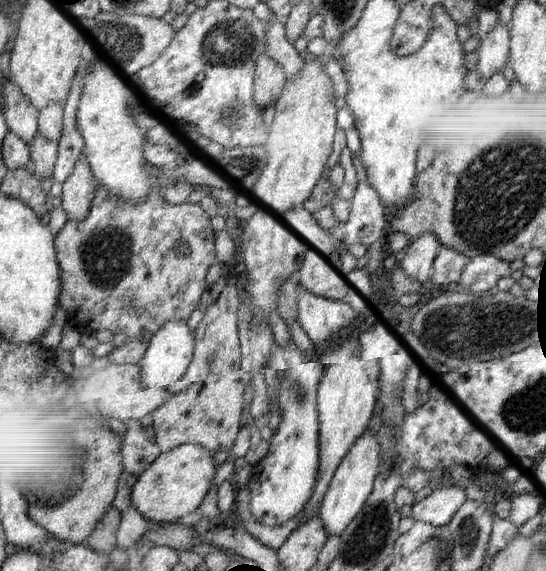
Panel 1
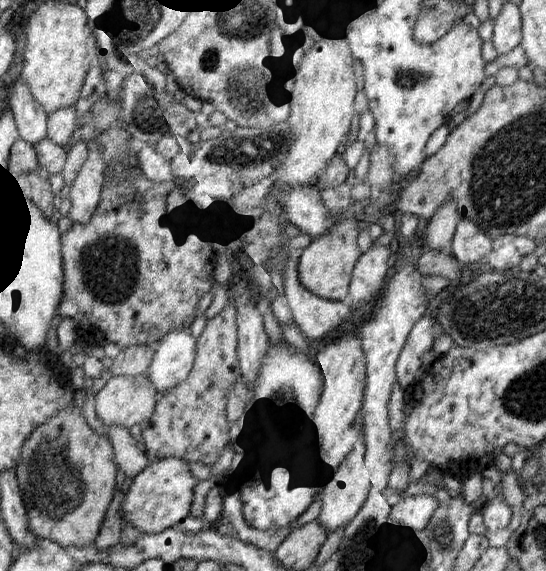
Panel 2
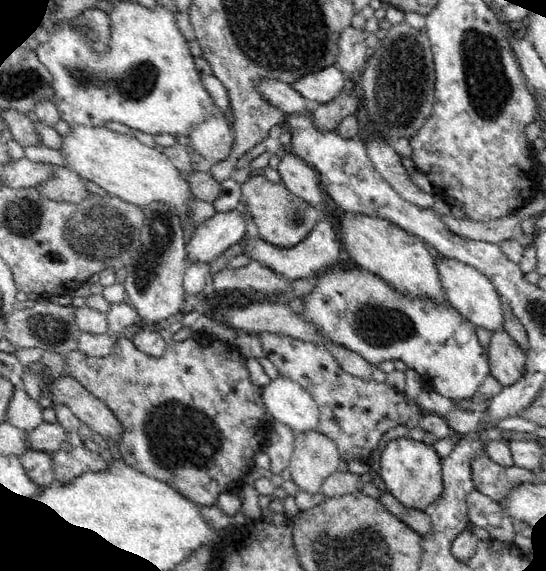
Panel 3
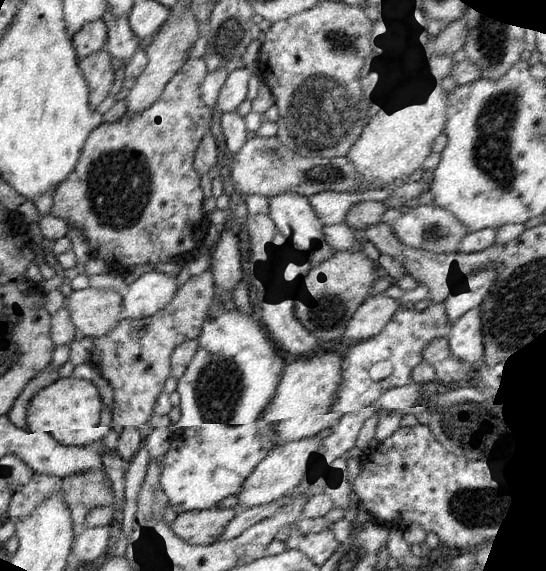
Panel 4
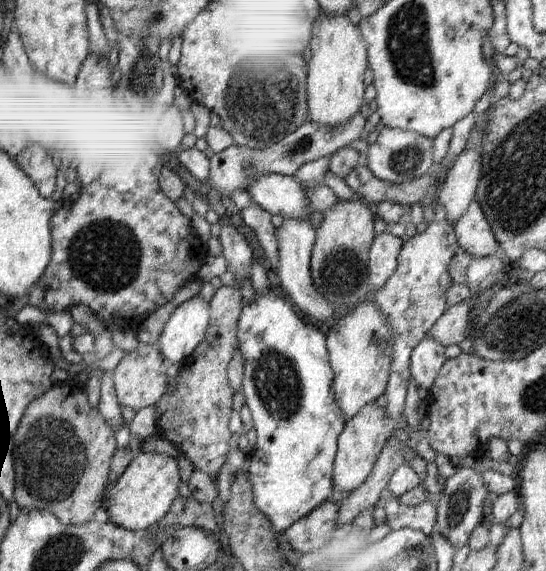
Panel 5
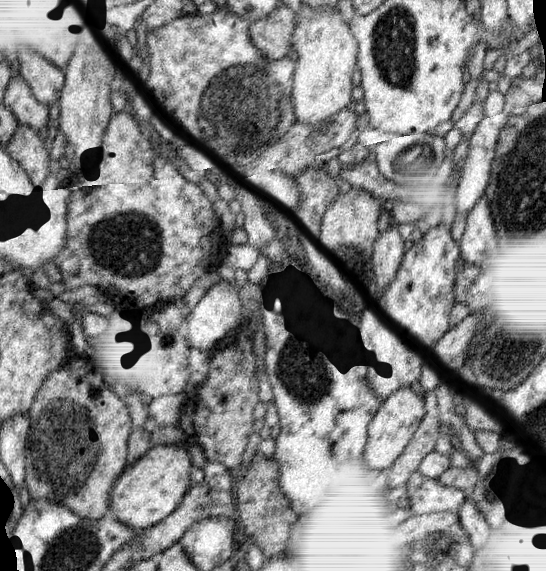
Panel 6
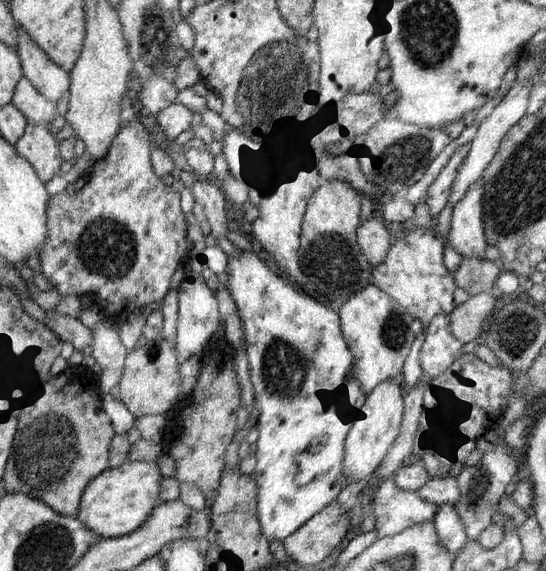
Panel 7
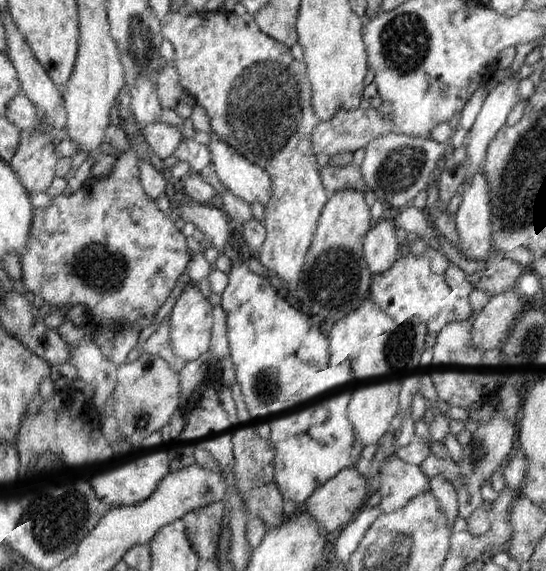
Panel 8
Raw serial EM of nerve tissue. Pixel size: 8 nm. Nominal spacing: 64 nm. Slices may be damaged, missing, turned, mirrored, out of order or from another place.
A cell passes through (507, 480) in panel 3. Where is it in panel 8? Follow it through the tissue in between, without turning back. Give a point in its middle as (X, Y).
(203, 526)

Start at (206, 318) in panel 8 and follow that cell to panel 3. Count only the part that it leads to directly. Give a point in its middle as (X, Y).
(290, 404)

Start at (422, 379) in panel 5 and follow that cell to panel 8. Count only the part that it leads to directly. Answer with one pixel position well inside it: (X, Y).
(453, 355)

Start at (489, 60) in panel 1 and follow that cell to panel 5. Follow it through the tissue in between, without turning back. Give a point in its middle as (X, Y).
(521, 31)

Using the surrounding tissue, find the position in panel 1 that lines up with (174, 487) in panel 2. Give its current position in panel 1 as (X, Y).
(187, 475)

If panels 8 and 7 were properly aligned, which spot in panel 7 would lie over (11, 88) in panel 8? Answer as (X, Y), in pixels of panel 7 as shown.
(14, 70)

